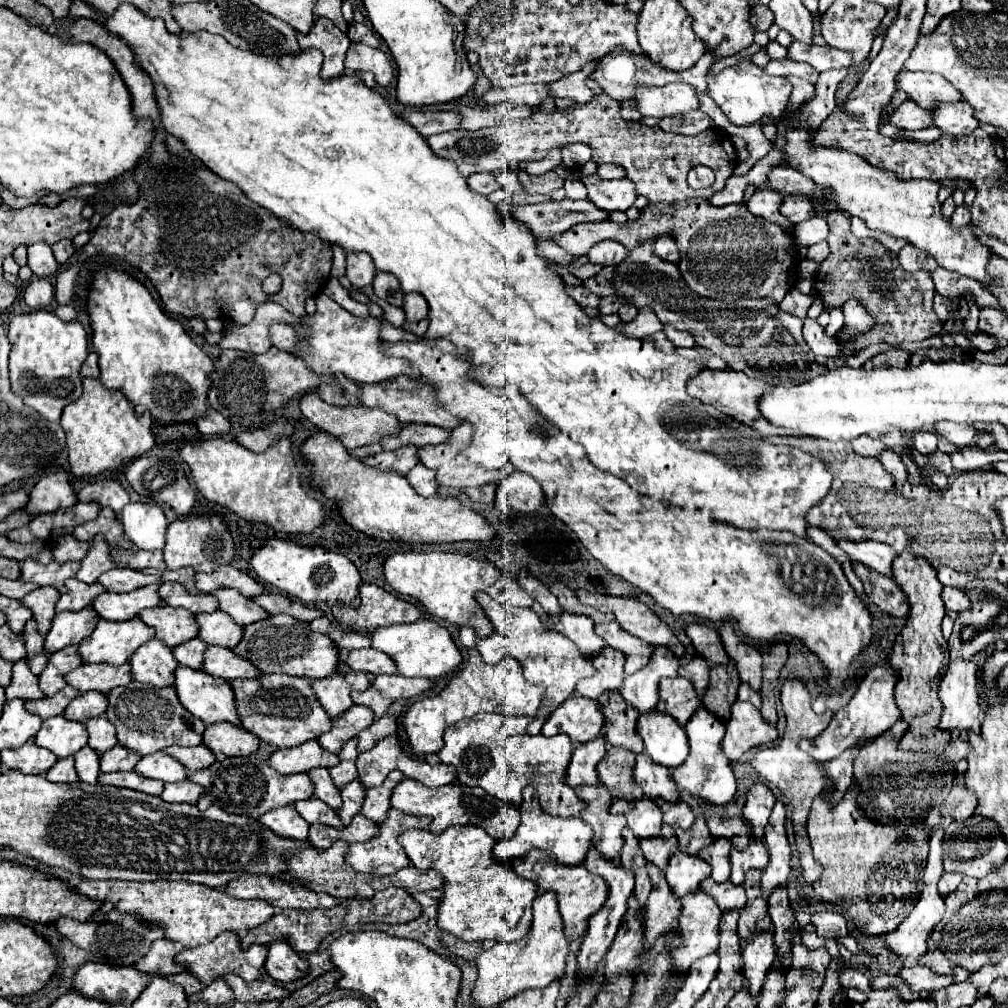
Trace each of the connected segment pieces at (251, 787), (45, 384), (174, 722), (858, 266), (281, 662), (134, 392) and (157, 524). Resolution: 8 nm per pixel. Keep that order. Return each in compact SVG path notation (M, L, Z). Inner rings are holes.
M237 756L237 758L219 758L211 768L193 772L189 780L201 784L205 788L205 796L201 796L197 808L205 812L209 806L217 804L229 814L241 814L249 818L261 818L265 812L281 806L295 804L299 800L313 798L315 786L311 784L307 774L291 774L283 776L275 772L265 760L257 756Z
M49 310L15 316L9 324L11 390L49 422L59 422L67 404L81 396L79 368L87 358L87 332L77 320L63 322Z
M133 680L129 686L117 686L109 692L109 708L105 712L109 722L117 728L119 744L125 748L131 748L133 752L145 756L159 750L165 750L167 746L199 746L203 744L203 732L205 724L191 716L181 704L179 698L173 692L173 686L159 688L151 684L141 684Z
M829 212L829 238L827 244L833 250L825 262L821 262L819 272L815 276L815 290L825 302L825 310L841 308L847 298L857 298L869 310L869 314L877 320L875 328L869 334L859 336L853 346L869 346L877 342L887 342L889 346L899 346L901 342L919 342L943 330L943 320L937 314L927 312L927 308L919 308L919 304L927 304L927 300L919 300L919 296L927 296L927 288L935 288L929 272L907 272L899 266L897 254L885 250L883 244L871 238L857 238L851 234L851 220L843 212Z
M269 616L267 620L245 626L243 630L243 640L239 648L233 648L233 652L247 658L263 674L327 678L333 676L339 666L339 648L335 648L335 642L323 634L311 632L307 622L299 622L293 616Z
M119 268L97 270L93 274L93 284L87 296L87 312L95 334L93 350L99 354L101 382L105 388L121 390L131 400L137 414L149 410L153 420L159 424L191 422L197 412L207 410L207 392L211 384L209 374L213 372L213 360L191 340L179 320L169 318L159 308L159 304L139 280Z
M139 502L127 504L123 510L123 528L125 536L141 550L161 550L165 546L167 518L163 508L157 502Z

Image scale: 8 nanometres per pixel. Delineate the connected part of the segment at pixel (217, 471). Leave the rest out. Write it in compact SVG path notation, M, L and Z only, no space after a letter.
M287 436L261 454L243 448L233 438L203 438L185 444L179 456L189 464L197 490L209 502L225 506L245 520L269 524L285 534L309 534L325 520L321 504L301 488L297 462Z

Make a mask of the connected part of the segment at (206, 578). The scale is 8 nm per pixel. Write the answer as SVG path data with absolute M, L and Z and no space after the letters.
M221 566L213 570L211 574L197 574L197 590L201 592L213 592L219 588L235 588L247 598L255 598L263 594L263 584L253 580L249 574L233 568L233 566Z

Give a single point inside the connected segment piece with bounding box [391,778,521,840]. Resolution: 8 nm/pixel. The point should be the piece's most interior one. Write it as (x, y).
(453, 805)

